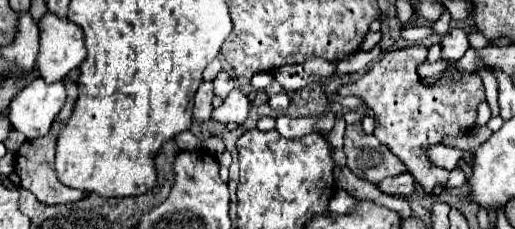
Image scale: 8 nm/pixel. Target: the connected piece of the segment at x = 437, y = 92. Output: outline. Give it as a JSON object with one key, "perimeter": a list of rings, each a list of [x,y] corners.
{"perimeter":[[[408,46],[386,52],[372,68],[338,88],[342,97],[357,96],[374,112],[376,130],[374,136],[386,144],[416,178],[426,194],[432,194],[436,184],[446,184],[448,170],[440,170],[430,164],[426,152],[432,144],[440,144],[444,136],[464,136],[474,128],[478,104],[486,100],[484,84],[478,74],[454,72],[434,86],[424,86],[416,74],[416,66],[426,60],[428,50],[424,46]]]}

